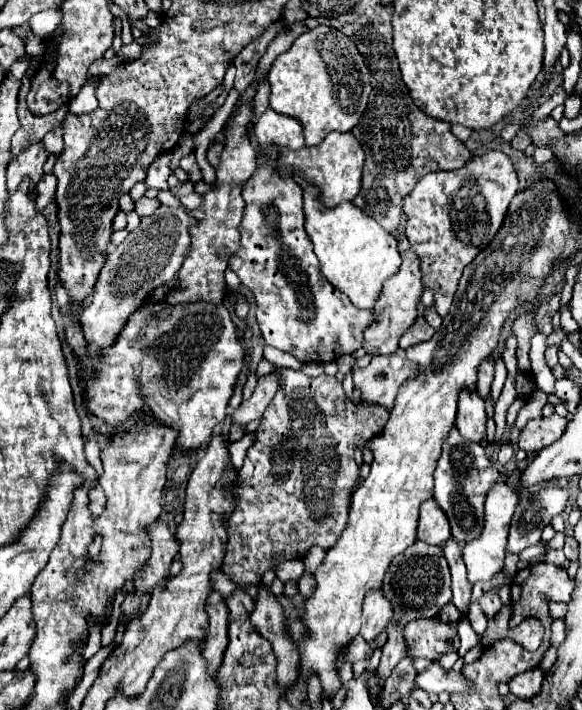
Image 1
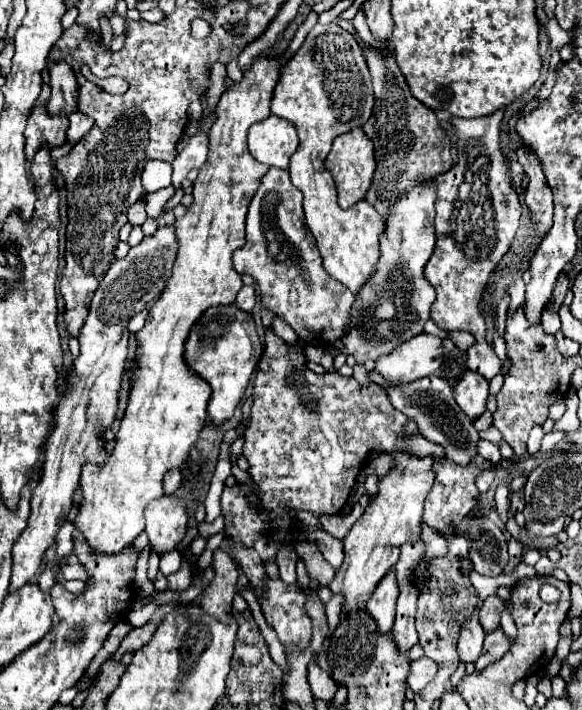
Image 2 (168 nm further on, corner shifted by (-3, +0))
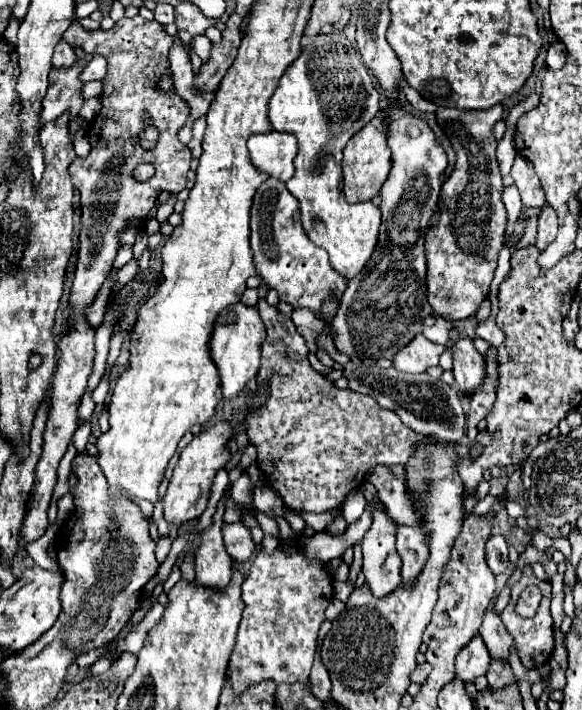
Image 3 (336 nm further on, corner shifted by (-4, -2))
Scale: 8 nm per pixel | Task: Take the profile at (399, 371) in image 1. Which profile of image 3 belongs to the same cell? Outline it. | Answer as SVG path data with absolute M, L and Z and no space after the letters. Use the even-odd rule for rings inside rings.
M417 335L407 347L403 347L395 359L393 367L405 373L423 373L427 367L437 365L441 353L447 349L447 345L431 343L425 335Z

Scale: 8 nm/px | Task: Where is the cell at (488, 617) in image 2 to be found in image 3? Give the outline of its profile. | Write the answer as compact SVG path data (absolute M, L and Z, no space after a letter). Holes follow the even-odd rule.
M491 609L483 617L483 625L479 629L479 635L485 641L485 645L487 645L487 649L489 649L493 659L499 659L499 661L505 661L505 663L509 661L513 637L503 627L499 615L493 613Z

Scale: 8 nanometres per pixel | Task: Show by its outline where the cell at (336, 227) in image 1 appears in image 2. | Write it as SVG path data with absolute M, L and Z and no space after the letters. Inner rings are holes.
M318 23L308 33L302 47L282 67L272 97L272 113L294 123L300 137L300 147L292 155L288 171L294 187L304 193L306 225L316 237L324 269L354 295L358 295L376 273L376 263L380 259L378 239L386 227L378 211L366 201L358 201L350 209L338 207L334 179L324 169L324 159L338 135L366 123L372 115L372 107L372 79L362 49L356 39L336 23Z

